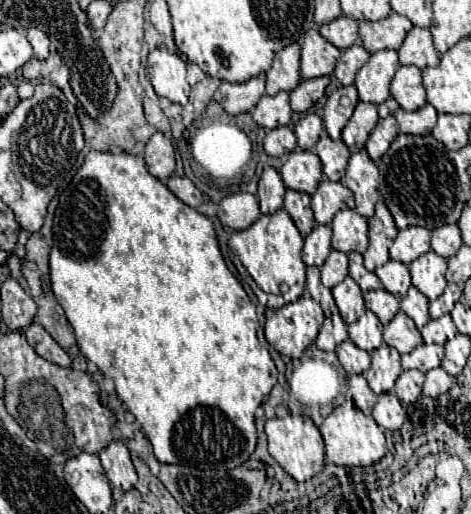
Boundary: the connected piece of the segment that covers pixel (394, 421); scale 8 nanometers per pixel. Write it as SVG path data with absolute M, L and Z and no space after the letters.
M394 391L382 393L378 397L378 403L374 407L374 419L382 429L400 429L402 423L407 419L407 413L402 409L398 397L394 395Z

